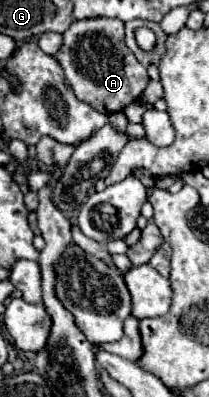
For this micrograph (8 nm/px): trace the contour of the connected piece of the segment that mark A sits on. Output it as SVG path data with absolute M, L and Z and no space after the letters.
M90 18L90 20L76 20L74 24L70 24L70 28L64 32L64 44L58 50L56 58L62 64L66 72L66 80L74 88L76 98L88 102L90 106L94 106L104 114L114 114L126 108L142 94L142 90L150 80L146 68L136 60L136 56L124 42L124 22L114 18Z

